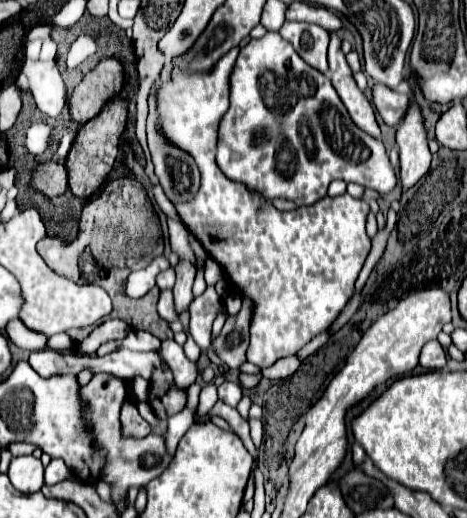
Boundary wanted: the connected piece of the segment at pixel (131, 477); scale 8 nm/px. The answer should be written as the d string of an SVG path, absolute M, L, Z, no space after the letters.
M98 373L93 376L88 385L82 386L82 399L88 407L88 419L94 423L94 439L108 451L106 469L102 471L102 481L110 483L112 499L118 501L128 487L144 487L152 479L160 477L164 469L170 467L174 455L166 449L166 439L162 435L148 435L144 439L124 439L120 435L120 407L126 399L126 381L108 373Z

